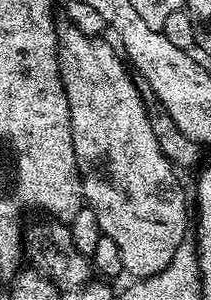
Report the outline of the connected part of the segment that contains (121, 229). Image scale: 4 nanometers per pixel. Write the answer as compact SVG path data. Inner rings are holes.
M72 24L65 25L63 30L58 31L59 38L59 75L63 81L65 88L65 96L69 104L69 116L71 117L71 135L73 136L73 152L77 156L77 168L79 169L79 183L83 186L83 197L86 205L96 214L97 224L101 231L102 237L111 238L113 244L117 244L117 252L121 256L121 264L124 271L132 279L138 280L148 278L157 272L161 272L169 264L169 260L173 260L173 256L177 252L177 248L182 244L189 234L189 222L187 226L187 206L189 210L189 198L183 195L183 186L179 183L176 167L161 152L161 148L157 144L157 136L153 136L153 128L149 124L149 116L147 115L147 106L143 98L139 95L139 90L135 87L133 79L127 75L128 67L125 65L124 59L117 53L107 42L102 42L103 38L92 36L83 31L79 31Z

